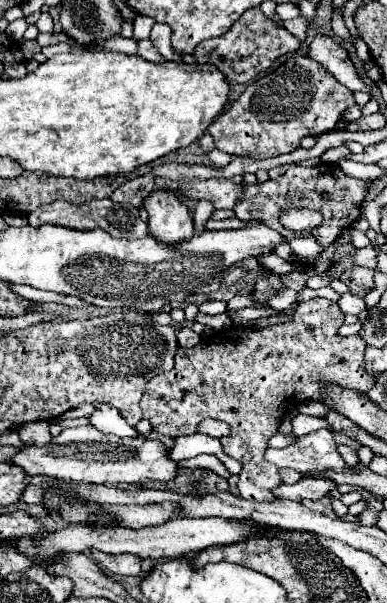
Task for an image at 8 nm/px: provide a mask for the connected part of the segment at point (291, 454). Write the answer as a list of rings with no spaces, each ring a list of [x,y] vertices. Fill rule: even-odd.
[[[329,428],[311,432],[307,436],[301,436],[295,444],[275,450],[269,448],[265,452],[265,460],[271,464],[277,464],[279,468],[293,468],[301,474],[305,472],[321,472],[321,470],[337,470],[343,472],[349,468],[343,458],[337,452],[337,444],[333,440],[333,434]]]

